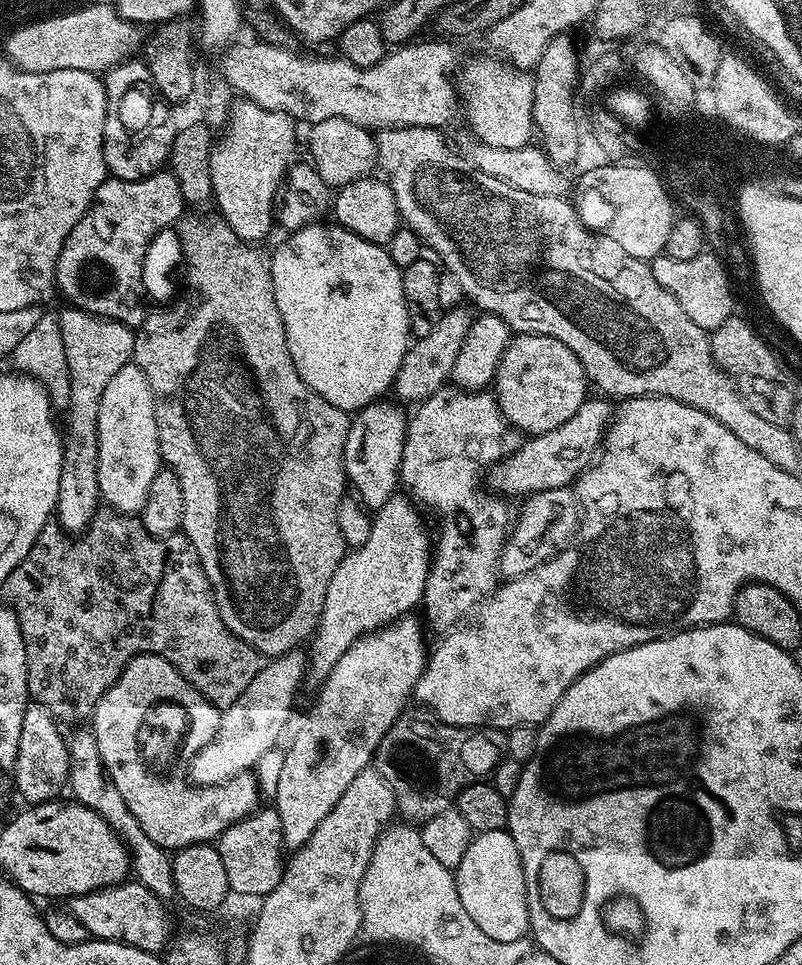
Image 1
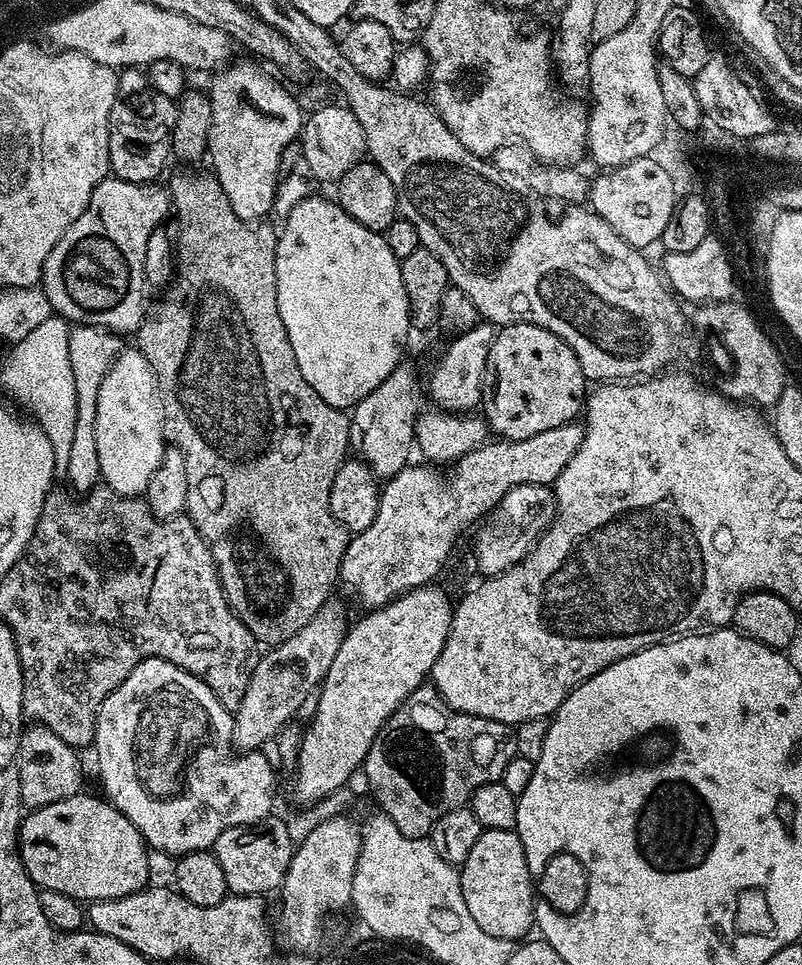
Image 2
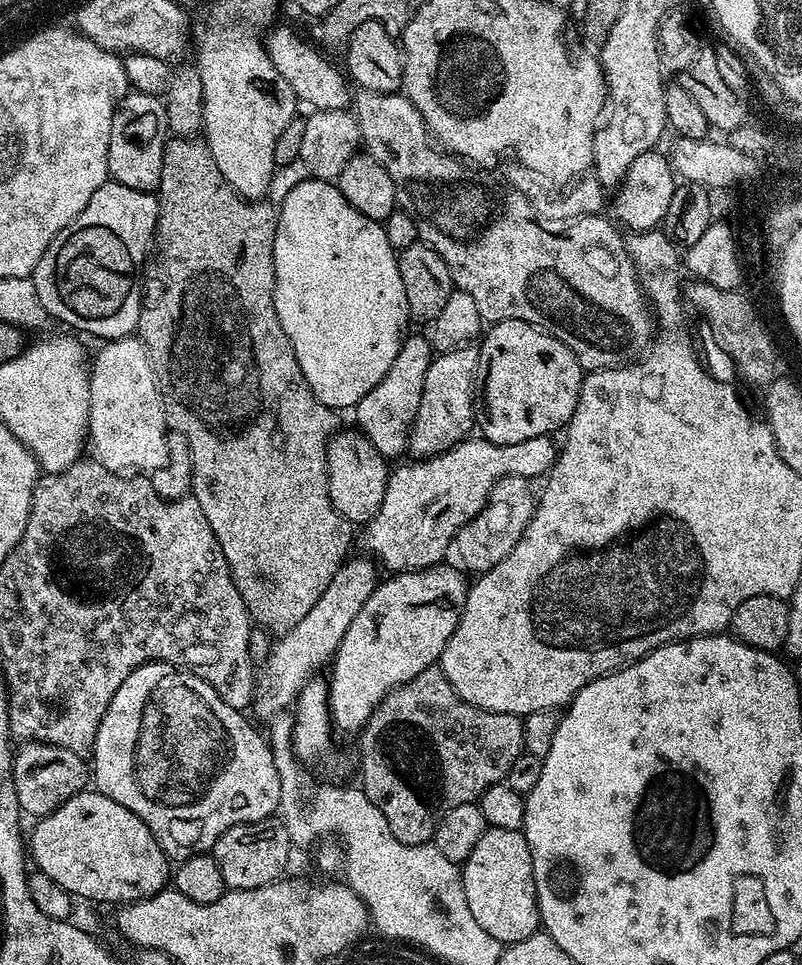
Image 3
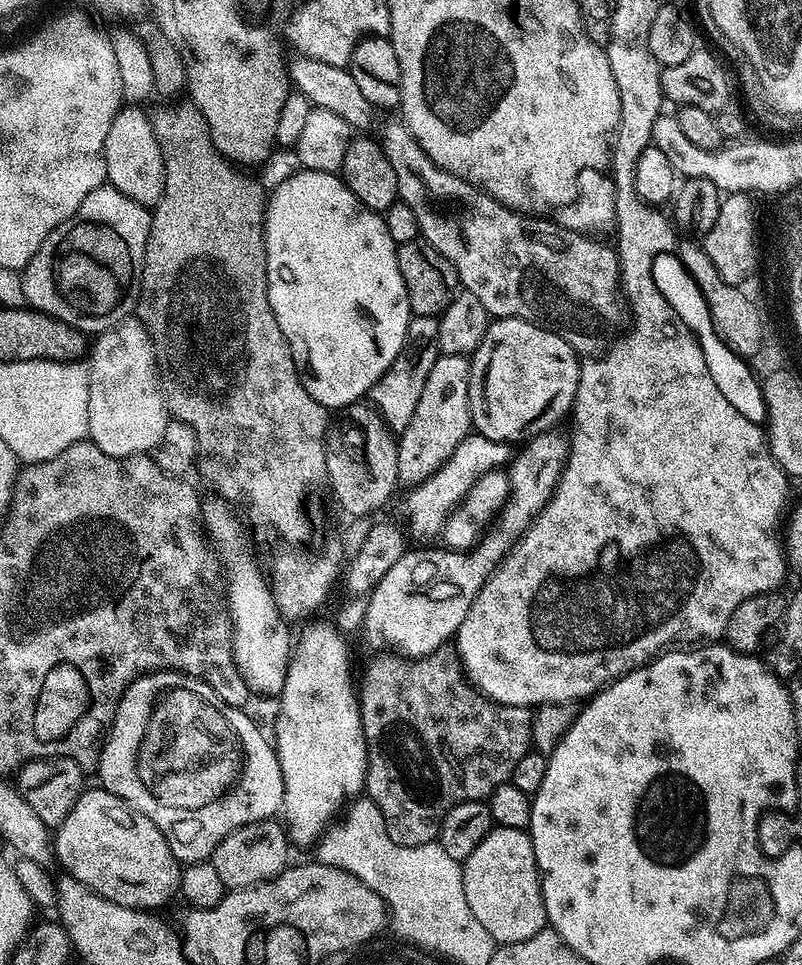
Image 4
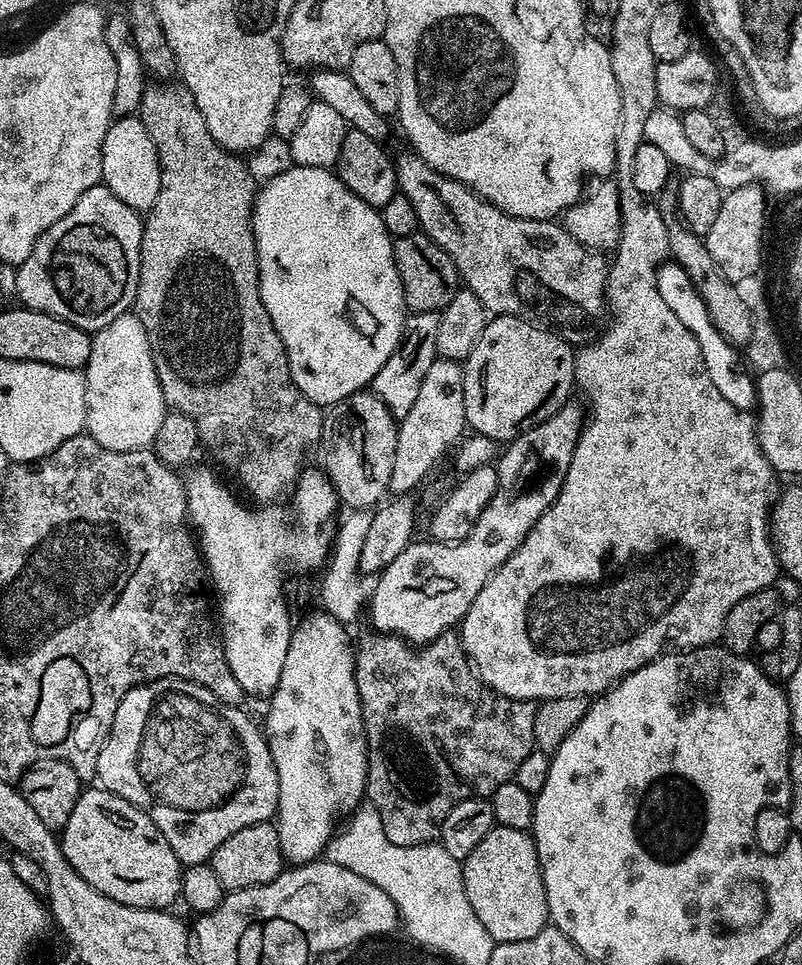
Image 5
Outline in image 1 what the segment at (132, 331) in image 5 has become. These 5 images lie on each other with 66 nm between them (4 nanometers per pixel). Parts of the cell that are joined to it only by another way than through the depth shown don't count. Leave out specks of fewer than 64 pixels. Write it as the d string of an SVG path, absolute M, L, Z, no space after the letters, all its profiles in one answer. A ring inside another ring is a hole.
M129 362L110 378L98 406L98 486L103 503L125 514L139 514L154 474L160 471L160 443L156 437L156 400L146 374Z

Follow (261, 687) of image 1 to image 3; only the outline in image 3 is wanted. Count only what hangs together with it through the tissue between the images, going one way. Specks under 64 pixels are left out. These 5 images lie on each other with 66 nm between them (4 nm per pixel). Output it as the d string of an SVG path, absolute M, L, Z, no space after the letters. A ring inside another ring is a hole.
M349 558L343 566L330 578L330 586L322 590L322 598L314 602L310 614L298 622L288 632L279 637L280 640L271 645L270 651L263 661L264 669L259 669L256 676L256 692L254 695L254 712L263 718L272 718L283 708L291 709L296 703L296 696L304 688L306 681L313 679L320 667L333 659L346 634L350 630L350 622L358 618L358 610L370 598L378 583L378 564L375 559L355 560Z

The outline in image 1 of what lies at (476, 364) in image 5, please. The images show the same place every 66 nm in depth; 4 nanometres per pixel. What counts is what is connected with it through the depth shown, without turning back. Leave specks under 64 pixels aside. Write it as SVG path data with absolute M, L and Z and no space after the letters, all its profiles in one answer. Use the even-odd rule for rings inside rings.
M516 334L509 339L498 362L494 395L502 414L513 428L537 436L558 430L562 422L574 418L589 399L590 381L584 375L582 362L558 338Z

